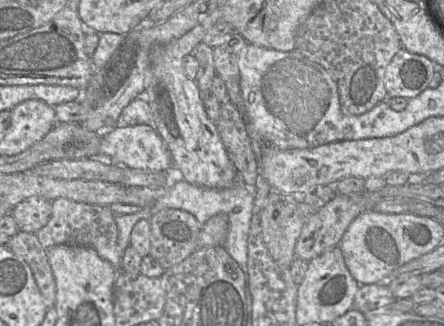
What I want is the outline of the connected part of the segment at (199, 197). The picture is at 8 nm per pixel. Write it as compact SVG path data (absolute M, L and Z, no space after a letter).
M239 176L226 188L207 188L188 183L183 179L177 179L163 196L150 205L145 206L139 213L114 215L118 228L118 247L123 252L130 245L130 234L133 226L138 221L148 220L152 215L165 208L184 210L192 214L201 226L212 216L223 213L228 216L228 233L223 247L246 274L248 258L247 238L253 202L254 195L252 190L245 185L245 182Z

